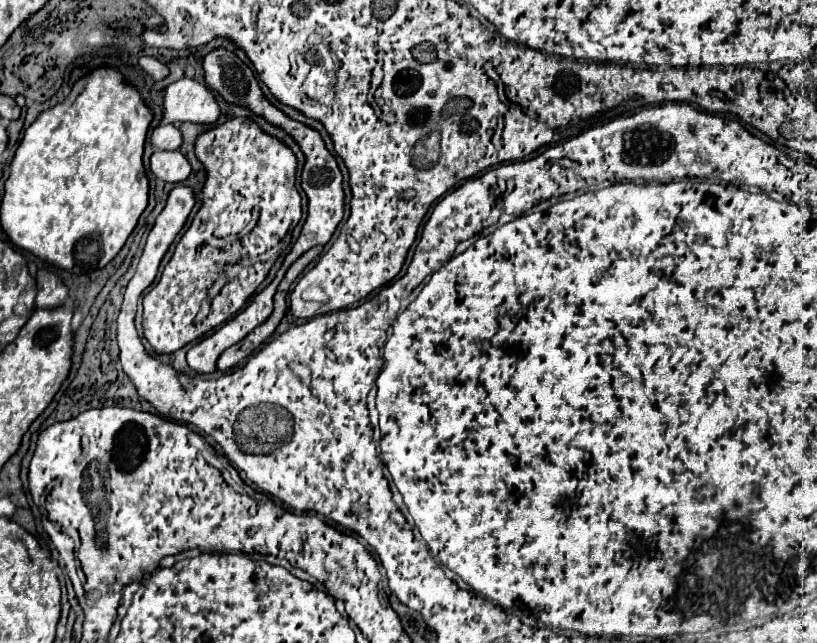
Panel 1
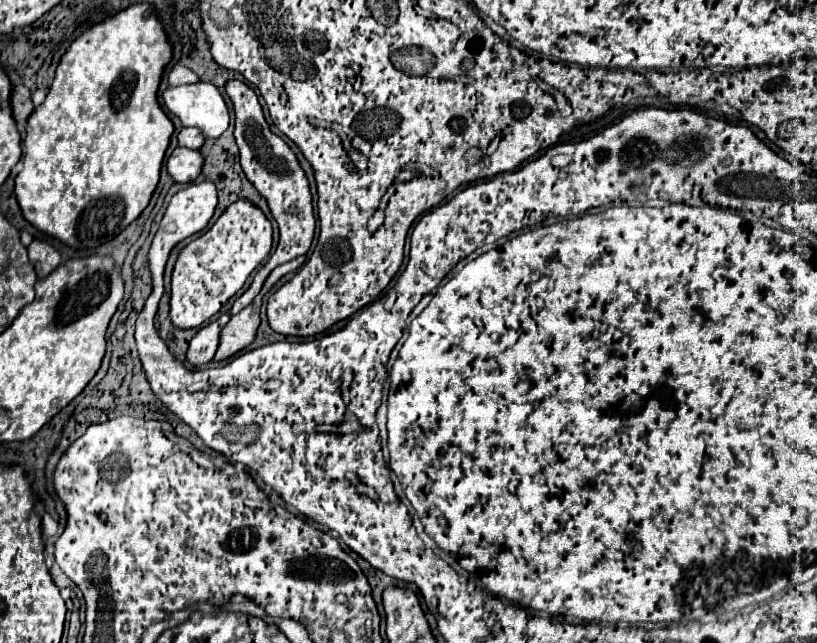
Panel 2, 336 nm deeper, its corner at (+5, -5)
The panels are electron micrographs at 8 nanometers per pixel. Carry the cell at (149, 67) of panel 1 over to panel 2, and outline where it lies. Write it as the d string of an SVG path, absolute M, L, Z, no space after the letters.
M175 65L171 71L169 71L169 77L167 77L167 81L169 81L169 87L175 87L175 85L187 85L187 83L195 83L199 77L191 71L191 69L187 69L187 67L183 67L183 65Z

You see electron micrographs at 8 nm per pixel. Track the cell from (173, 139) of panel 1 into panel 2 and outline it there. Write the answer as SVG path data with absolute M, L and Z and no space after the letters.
M183 127L181 133L177 135L177 141L179 141L179 145L183 145L183 147L199 149L199 147L203 145L205 137L203 137L203 133L199 133L199 129L195 129L195 127Z

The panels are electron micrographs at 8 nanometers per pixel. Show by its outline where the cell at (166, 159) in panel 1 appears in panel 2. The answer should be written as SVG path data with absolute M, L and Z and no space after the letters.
M177 147L167 159L167 171L175 183L193 183L201 173L203 157L199 151Z

